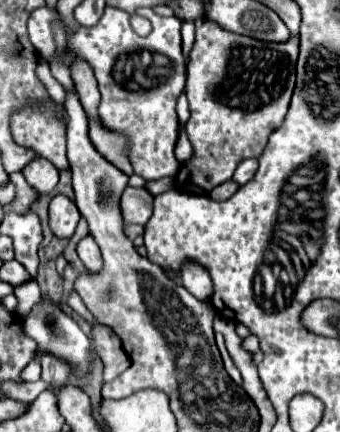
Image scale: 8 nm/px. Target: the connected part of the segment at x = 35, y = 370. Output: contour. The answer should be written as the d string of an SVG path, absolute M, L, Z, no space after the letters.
M29 362L23 372L21 372L21 380L23 382L37 382L39 380L39 374L41 374L41 366L33 366L33 362Z

